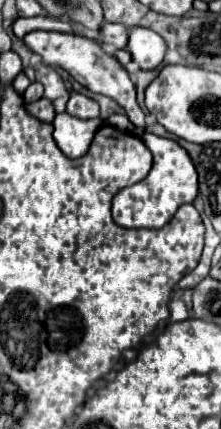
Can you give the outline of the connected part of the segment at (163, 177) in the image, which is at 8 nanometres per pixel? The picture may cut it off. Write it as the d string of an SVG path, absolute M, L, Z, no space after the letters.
M153 133L143 135L145 145L153 153L153 169L149 175L139 181L137 185L131 185L123 189L113 199L113 221L121 227L129 229L161 229L167 225L167 221L177 213L177 209L185 203L193 203L199 189L197 189L197 171L189 157L189 153L173 139L157 137Z

